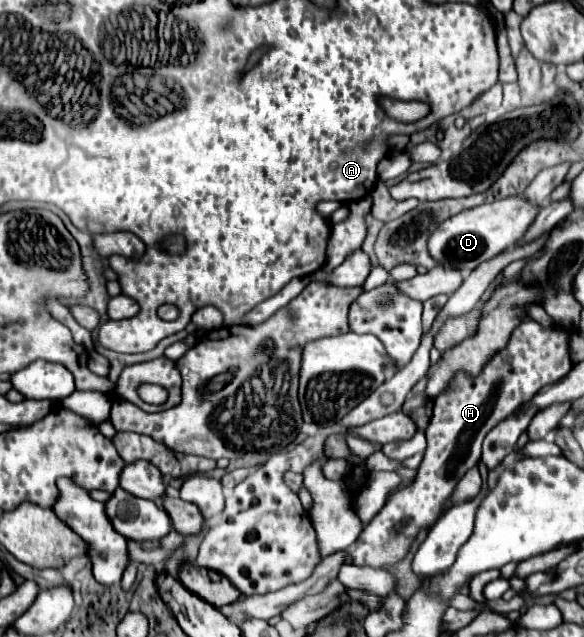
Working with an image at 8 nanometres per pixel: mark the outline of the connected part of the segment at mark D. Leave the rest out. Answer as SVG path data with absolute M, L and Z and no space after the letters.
M507 196L495 202L485 202L471 210L463 210L449 220L445 220L429 240L429 252L435 256L437 264L459 268L463 276L475 270L481 262L497 256L499 252L515 246L517 240L527 232L529 224L535 220L539 206L525 200L523 196Z

